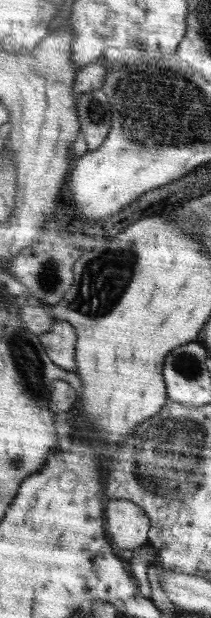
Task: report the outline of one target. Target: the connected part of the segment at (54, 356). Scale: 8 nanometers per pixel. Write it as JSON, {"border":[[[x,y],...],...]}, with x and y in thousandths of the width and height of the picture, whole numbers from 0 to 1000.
{"border":[[[289,518],[256,519],[237,536],[185,542],[185,552],[246,589],[365,604],[355,583],[365,539],[332,523]]]}

